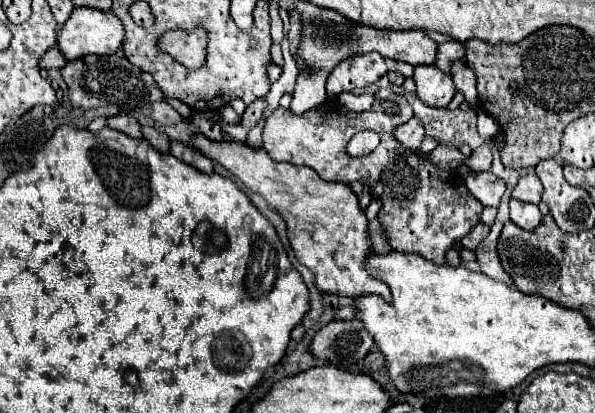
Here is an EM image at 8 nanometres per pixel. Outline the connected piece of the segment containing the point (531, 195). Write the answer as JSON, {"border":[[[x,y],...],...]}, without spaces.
{"border":[[[527,173],[527,175],[519,177],[519,181],[513,189],[513,197],[523,203],[539,203],[541,193],[543,193],[543,185],[535,173]]]}

